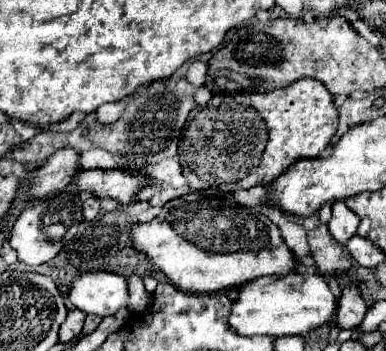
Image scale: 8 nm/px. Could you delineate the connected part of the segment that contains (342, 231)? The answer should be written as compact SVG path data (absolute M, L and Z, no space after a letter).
M336 202L328 228L330 228L330 234L344 246L356 234L358 218L352 210L348 210L348 206L344 202Z

